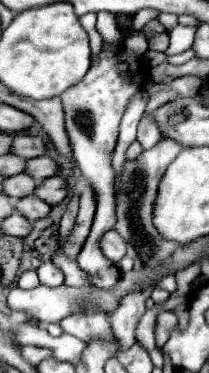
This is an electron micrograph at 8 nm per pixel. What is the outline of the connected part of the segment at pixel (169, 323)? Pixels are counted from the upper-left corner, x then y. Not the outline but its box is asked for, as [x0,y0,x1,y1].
[156,312,178,346]

